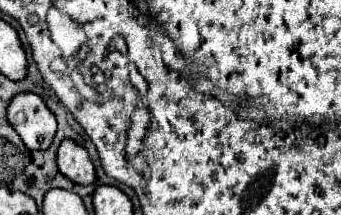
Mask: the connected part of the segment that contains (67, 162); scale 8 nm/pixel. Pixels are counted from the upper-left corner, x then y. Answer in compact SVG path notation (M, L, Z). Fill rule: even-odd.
M64 139L56 153L56 165L64 177L78 185L90 185L94 181L94 165L84 147L72 139Z

